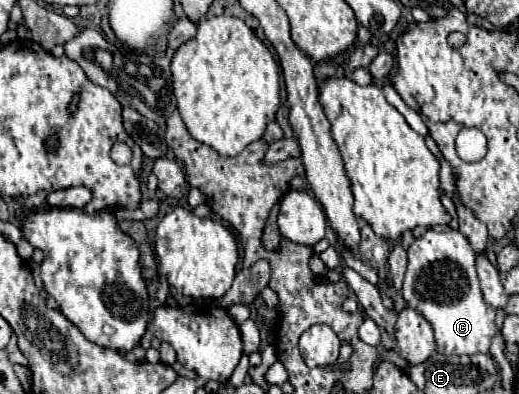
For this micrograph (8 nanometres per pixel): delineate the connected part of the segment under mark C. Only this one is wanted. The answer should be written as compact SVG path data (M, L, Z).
M428 228L424 236L414 240L408 248L408 270L402 296L410 308L418 310L432 324L438 346L436 350L440 354L470 356L476 352L488 352L490 340L496 334L496 310L484 304L476 276L476 256L458 230L438 232Z

